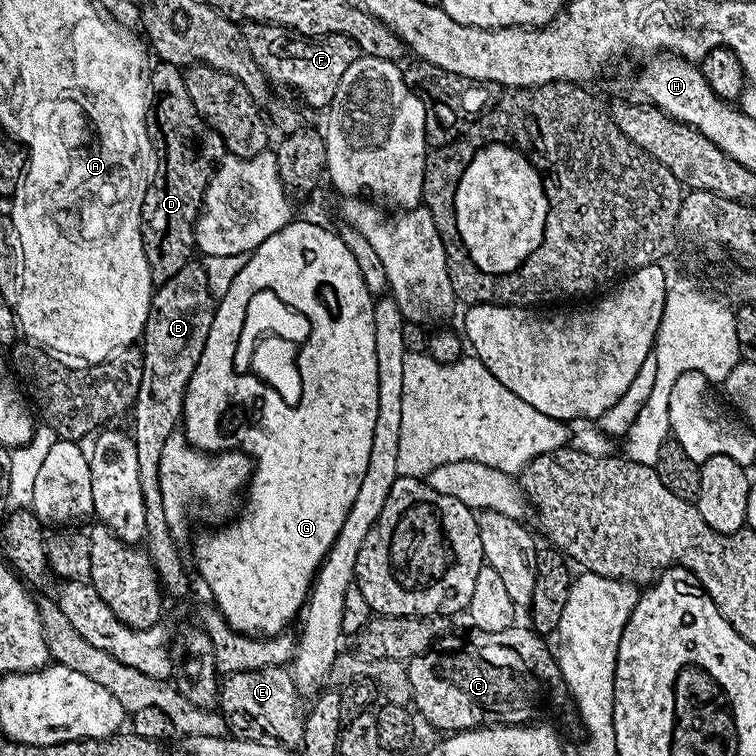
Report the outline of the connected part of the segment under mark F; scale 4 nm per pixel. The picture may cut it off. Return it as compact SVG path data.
M245 23L242 28L244 41L250 50L257 66L264 71L265 76L273 85L285 84L293 88L306 103L312 108L327 109L331 104L334 94L338 90L338 82L342 82L342 74L350 70L350 66L356 61L358 49L356 43L342 34L330 34L329 36L303 36L300 32L294 32L291 28L284 28L280 24L254 24Z

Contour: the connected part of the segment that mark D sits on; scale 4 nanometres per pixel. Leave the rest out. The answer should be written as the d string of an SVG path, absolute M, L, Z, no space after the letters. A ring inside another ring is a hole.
M168 63L157 65L148 74L148 137L152 139L152 151L156 153L156 171L142 202L140 229L152 283L159 286L170 282L170 278L174 278L174 274L193 259L192 252L197 251L196 219L204 205L206 186L226 153L220 135L204 121L198 110L194 110L194 102L190 102L190 94L186 94L183 71Z

